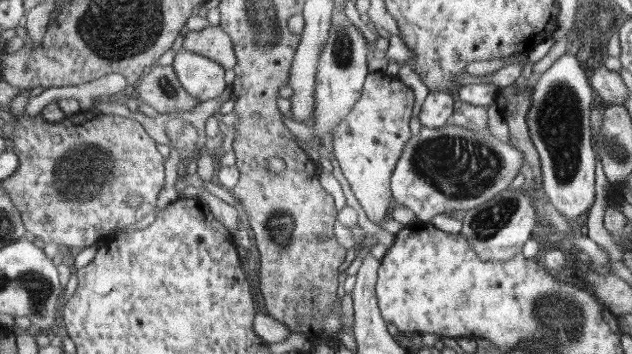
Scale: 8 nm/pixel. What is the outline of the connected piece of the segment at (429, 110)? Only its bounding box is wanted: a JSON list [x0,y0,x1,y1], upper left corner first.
[419,91,456,129]

